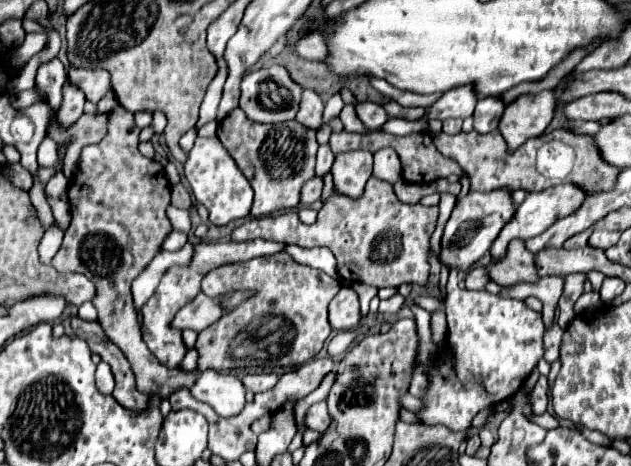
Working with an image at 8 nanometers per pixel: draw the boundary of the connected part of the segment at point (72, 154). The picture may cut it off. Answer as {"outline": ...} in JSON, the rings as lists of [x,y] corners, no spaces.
{"outline":[[[102,114],[102,116],[82,116],[72,128],[68,128],[64,134],[56,128],[54,120],[50,122],[48,126],[48,134],[56,140],[56,142],[66,142],[68,138],[72,138],[68,150],[66,150],[66,158],[64,158],[64,176],[68,178],[68,182],[72,180],[72,176],[76,174],[78,170],[78,158],[80,158],[80,152],[84,146],[88,144],[94,144],[94,142],[100,142],[100,138],[106,134],[106,120],[108,120],[108,114]]]}

